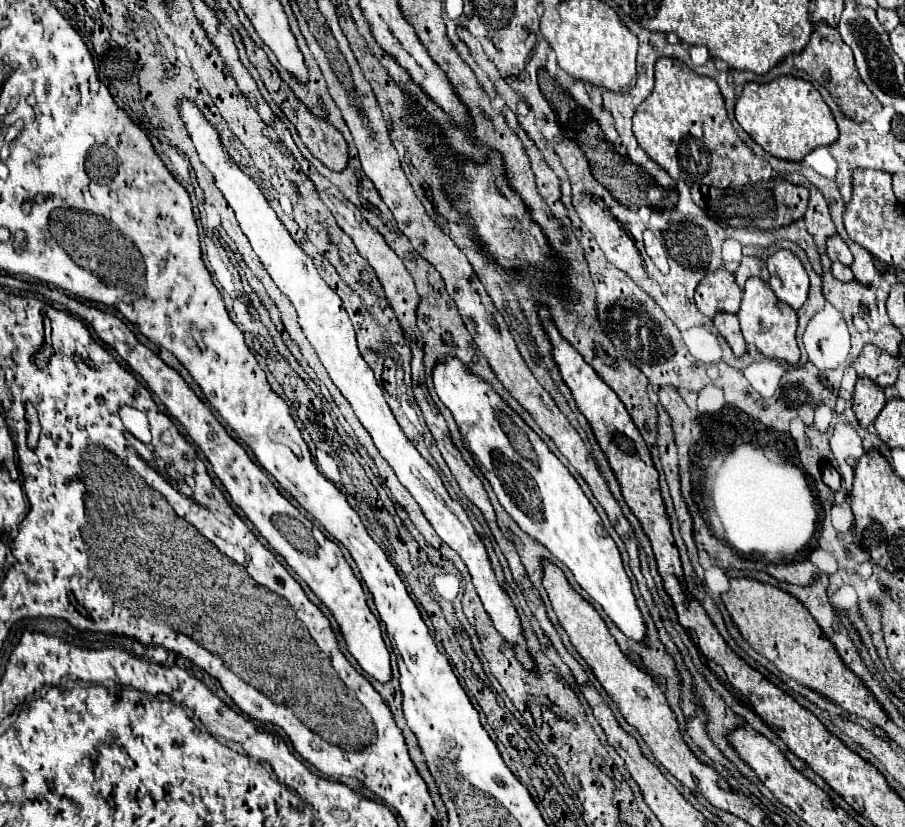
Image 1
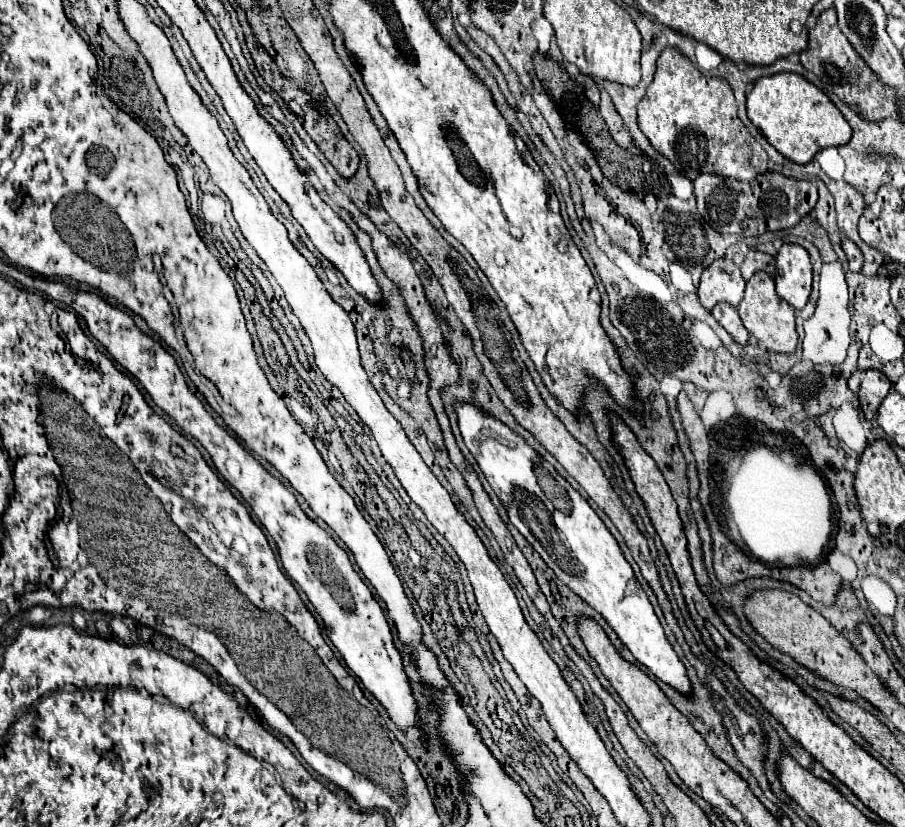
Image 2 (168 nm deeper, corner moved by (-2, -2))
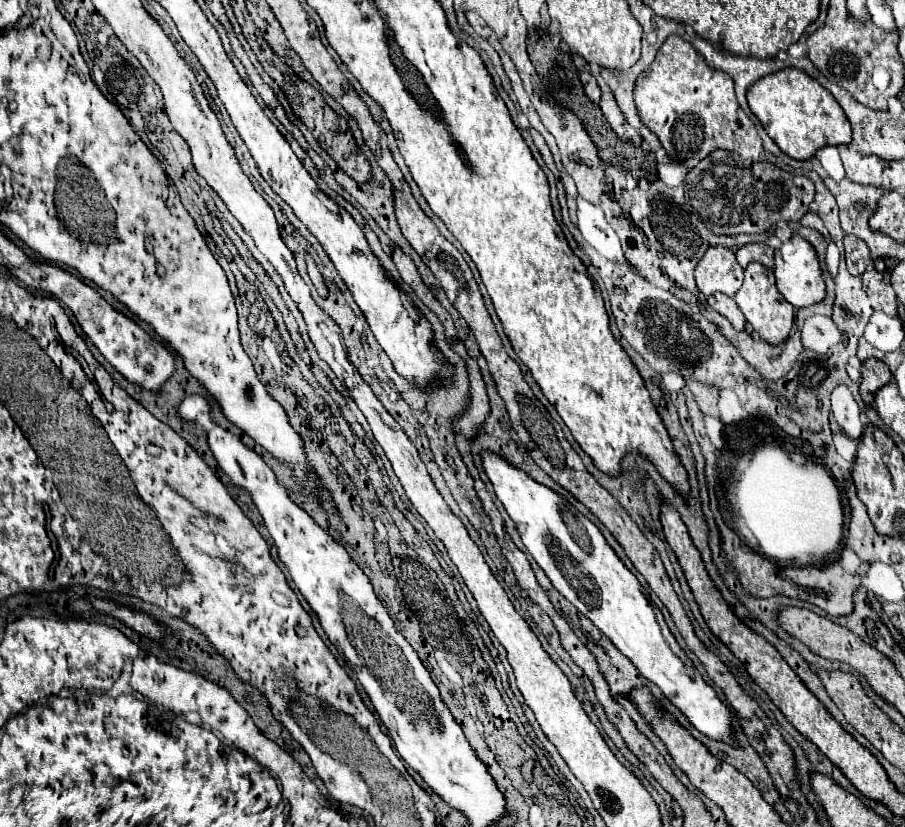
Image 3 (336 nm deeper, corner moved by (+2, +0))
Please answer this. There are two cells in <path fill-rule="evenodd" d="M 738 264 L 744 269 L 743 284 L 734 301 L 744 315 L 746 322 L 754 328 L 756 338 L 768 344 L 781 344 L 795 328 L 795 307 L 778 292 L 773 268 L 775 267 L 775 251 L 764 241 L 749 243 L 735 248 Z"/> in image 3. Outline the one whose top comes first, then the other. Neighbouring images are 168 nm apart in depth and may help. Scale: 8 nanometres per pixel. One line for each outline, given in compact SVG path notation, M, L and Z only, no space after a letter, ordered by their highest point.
M764 241L737 246L735 255L742 269L746 269L753 262L763 264L766 268L773 269L775 267L775 251Z
M753 262L744 269L743 284L734 296L734 301L746 322L754 328L756 338L765 340L768 344L781 344L795 328L795 307L778 292L773 269L766 268L763 264Z

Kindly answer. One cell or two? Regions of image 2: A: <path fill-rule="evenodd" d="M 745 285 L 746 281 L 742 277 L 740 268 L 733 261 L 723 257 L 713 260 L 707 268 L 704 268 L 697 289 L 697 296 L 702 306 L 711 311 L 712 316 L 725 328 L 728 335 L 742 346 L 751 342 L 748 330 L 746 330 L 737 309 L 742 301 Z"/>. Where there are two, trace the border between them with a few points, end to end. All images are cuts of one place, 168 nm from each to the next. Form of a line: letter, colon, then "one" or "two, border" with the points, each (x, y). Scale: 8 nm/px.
A: two, border (736, 307), (729, 302), (721, 301), (711, 311)

